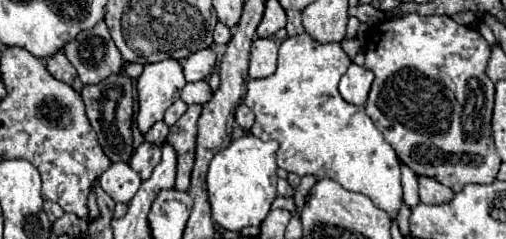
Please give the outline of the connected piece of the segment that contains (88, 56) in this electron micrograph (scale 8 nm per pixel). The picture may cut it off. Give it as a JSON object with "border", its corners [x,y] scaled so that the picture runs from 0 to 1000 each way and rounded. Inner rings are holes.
{"border":[[[206,92],[162,126],[126,192],[130,243],[150,285],[162,351],[194,351],[202,326],[237,301],[241,243]]]}

